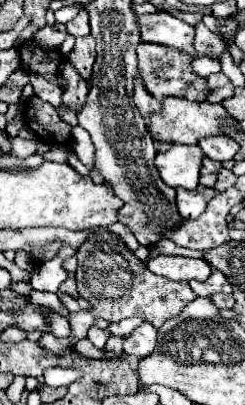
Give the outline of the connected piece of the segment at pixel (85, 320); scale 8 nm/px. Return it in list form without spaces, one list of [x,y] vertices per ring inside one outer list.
[[[102,229],[100,235],[90,237],[78,249],[76,259],[78,259],[78,269],[76,269],[78,293],[92,307],[88,311],[70,313],[70,319],[68,319],[70,327],[72,327],[72,337],[70,339],[56,339],[50,333],[44,333],[40,337],[40,345],[44,349],[54,351],[54,353],[62,353],[62,349],[66,349],[66,347],[74,345],[76,341],[84,339],[86,331],[94,325],[96,319],[106,319],[108,323],[118,323],[126,317],[140,317],[142,321],[148,321],[156,329],[160,329],[166,319],[176,317],[190,301],[196,299],[196,293],[190,289],[190,285],[186,281],[168,281],[164,277],[154,275],[108,229]]]

